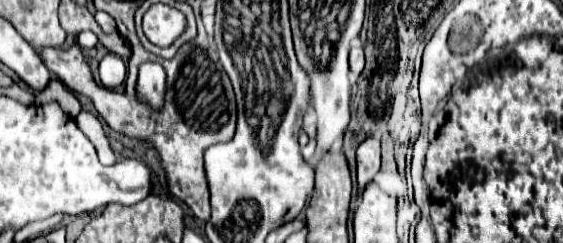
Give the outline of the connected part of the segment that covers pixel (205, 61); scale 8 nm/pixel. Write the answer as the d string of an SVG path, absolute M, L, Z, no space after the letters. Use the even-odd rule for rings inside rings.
M199 20L199 38L183 44L177 54L171 60L163 60L155 54L149 54L137 34L127 32L127 40L133 46L133 56L129 58L129 73L125 79L125 92L115 94L107 88L101 88L93 82L91 68L81 52L75 50L61 50L61 48L41 48L37 54L41 56L43 64L53 72L63 84L69 86L69 90L89 96L99 112L99 116L109 124L111 130L121 132L129 138L151 142L151 146L157 150L163 162L163 170L167 176L169 192L183 200L193 214L207 222L211 216L209 206L209 188L207 178L203 170L203 150L217 142L229 142L235 134L235 94L229 82L229 76L225 74L219 60L209 60L209 42L203 30L203 24ZM151 60L159 62L167 72L167 94L165 94L165 108L161 112L153 112L135 98L135 80L139 64Z

